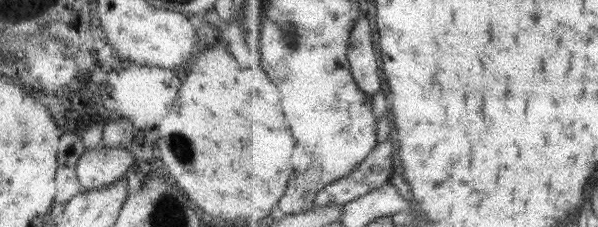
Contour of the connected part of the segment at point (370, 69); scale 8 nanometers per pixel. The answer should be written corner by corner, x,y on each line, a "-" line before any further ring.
369,18
360,20
353,34
353,46
348,52
349,62
360,87
375,96
377,92
383,91
379,52
375,44
375,28

